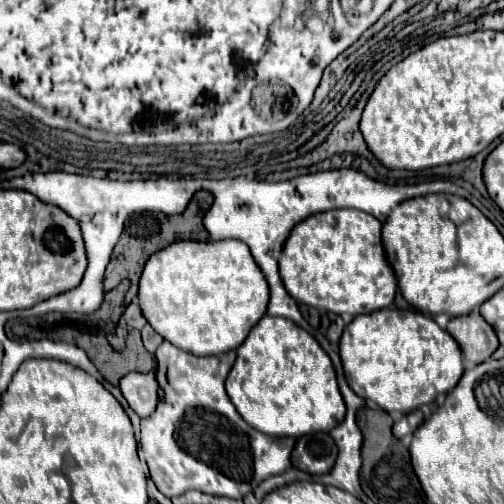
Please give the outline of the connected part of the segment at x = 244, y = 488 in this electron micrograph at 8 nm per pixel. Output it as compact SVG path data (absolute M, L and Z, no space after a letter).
M163 342L155 352L157 382L165 396L157 410L141 420L141 448L155 486L167 498L187 490L245 498L259 482L291 468L295 438L263 436L235 412L225 392L225 380L235 364L235 356L235 352L225 352L201 358L179 350L171 342Z

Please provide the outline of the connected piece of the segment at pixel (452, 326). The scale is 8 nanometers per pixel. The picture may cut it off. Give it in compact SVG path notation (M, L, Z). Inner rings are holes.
M473 310L467 316L451 318L447 332L457 340L463 350L463 358L471 364L481 364L499 346L495 330L483 320L479 310Z

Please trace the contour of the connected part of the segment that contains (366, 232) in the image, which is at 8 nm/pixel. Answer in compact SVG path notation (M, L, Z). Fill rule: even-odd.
M329 210L309 216L301 224L297 224L291 230L279 256L279 272L287 292L301 304L329 310L335 314L357 316L391 306L397 294L397 278L385 256L381 228L383 224L375 216L361 210Z

